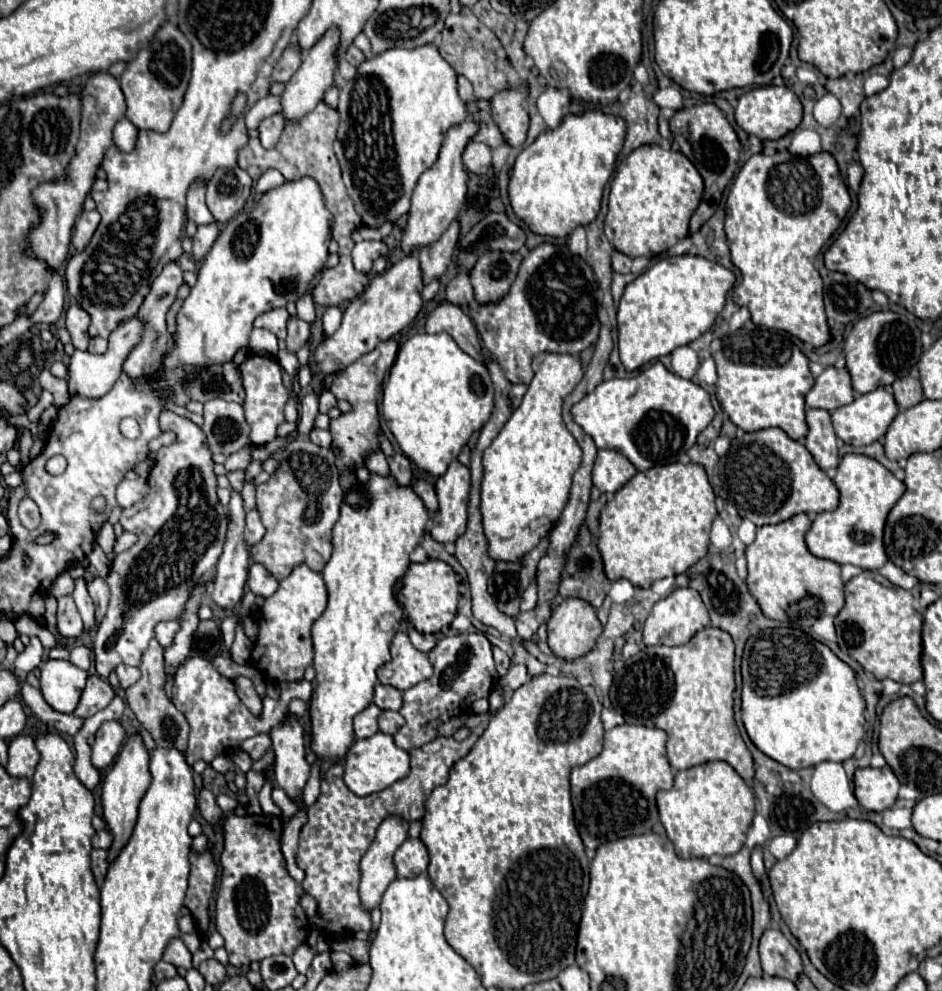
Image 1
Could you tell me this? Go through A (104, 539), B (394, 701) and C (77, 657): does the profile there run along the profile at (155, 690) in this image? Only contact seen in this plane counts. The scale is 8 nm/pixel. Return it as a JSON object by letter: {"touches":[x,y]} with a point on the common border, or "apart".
{"A":"apart","B":"apart","C":"apart"}

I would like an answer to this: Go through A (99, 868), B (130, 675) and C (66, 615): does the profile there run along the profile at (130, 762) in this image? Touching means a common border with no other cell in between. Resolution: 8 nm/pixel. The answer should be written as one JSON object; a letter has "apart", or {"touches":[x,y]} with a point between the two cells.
{"A":{"touches":[106,857]},"B":"apart","C":"apart"}

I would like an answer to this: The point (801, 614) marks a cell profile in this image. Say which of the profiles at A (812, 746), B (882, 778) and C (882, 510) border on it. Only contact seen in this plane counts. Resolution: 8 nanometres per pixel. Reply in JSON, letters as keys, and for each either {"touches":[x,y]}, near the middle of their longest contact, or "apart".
{"A":{"touches":[799,628]},"B":"apart","C":{"touches":[813,553]}}

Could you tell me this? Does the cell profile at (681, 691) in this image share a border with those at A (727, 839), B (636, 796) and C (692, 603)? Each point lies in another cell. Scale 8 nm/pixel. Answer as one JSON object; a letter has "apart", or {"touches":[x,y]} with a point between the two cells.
{"A":{"touches":[722,761]},"B":{"touches":[665,741]},"C":{"touches":[679,645]}}

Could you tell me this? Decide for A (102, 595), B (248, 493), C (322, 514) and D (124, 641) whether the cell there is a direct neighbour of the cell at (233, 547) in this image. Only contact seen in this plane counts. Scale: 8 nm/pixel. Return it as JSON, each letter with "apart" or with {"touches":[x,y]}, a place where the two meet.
{"A":"apart","B":{"touches":[242,503]},"C":{"touches":[249,554]},"D":{"touches":[223,545]}}

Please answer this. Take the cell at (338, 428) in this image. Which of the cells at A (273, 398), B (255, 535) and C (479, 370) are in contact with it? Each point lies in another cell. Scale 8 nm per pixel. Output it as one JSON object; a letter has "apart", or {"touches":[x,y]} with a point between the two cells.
{"A":"apart","B":"apart","C":{"touches":[386,377]}}

